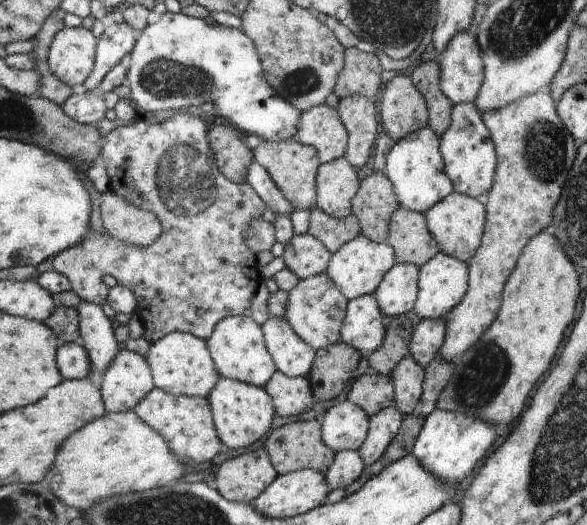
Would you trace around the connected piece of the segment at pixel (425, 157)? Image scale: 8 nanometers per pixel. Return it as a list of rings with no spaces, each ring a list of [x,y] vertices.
[[[427,125],[403,137],[402,140],[397,140],[391,147],[383,173],[392,184],[398,203],[403,208],[425,213],[454,191],[445,172],[440,144],[440,136]]]

